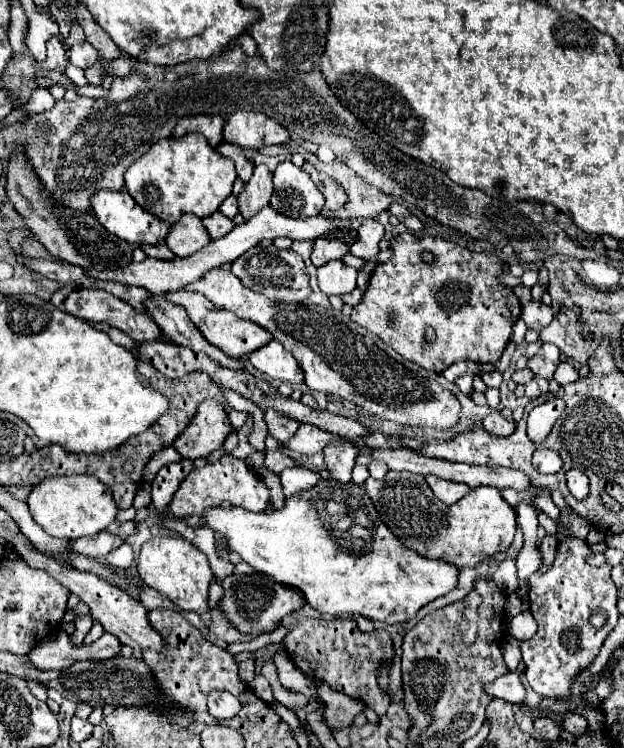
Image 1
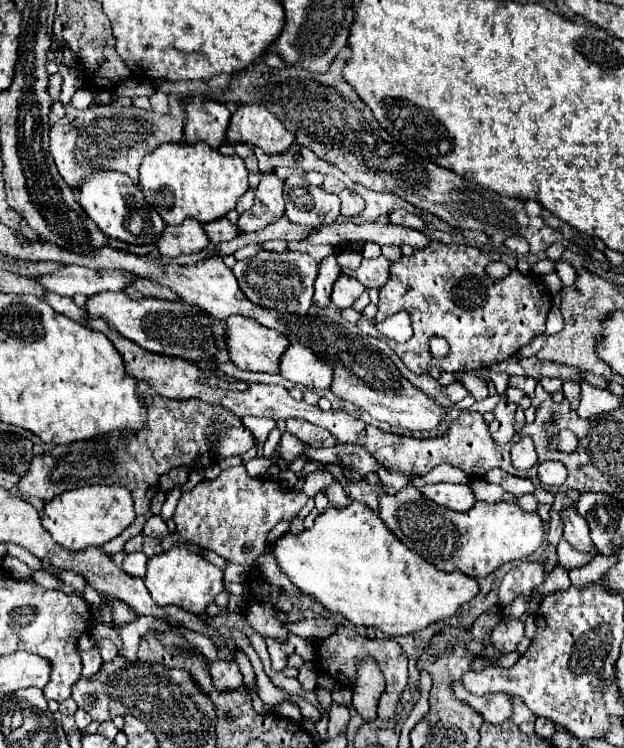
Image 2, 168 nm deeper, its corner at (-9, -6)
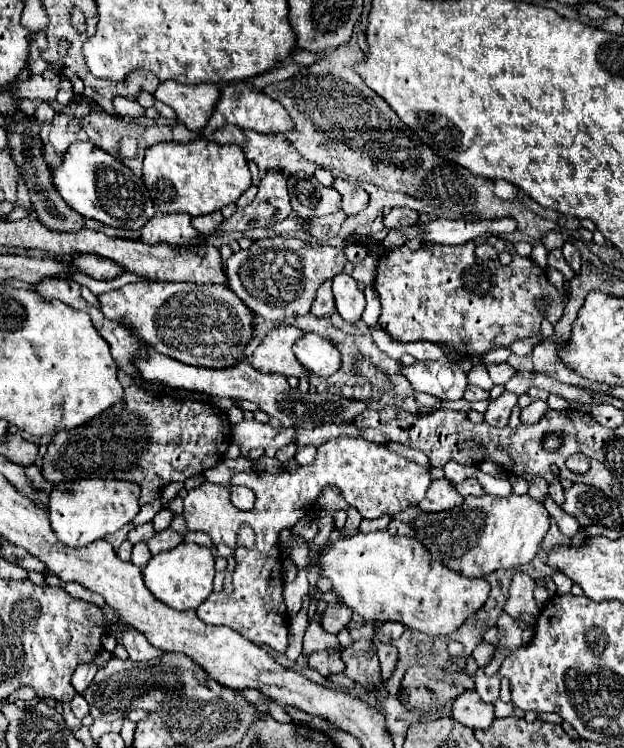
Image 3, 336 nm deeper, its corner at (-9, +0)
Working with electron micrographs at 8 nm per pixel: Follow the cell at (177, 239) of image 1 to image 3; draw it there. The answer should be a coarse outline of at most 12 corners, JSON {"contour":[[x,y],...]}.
{"contour":[[155,214],[147,244],[199,244],[189,214]]}

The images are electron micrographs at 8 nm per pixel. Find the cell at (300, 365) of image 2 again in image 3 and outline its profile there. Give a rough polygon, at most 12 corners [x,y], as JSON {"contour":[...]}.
{"contour":[[303,334],[293,352],[301,366],[321,378],[341,368],[335,344]]}

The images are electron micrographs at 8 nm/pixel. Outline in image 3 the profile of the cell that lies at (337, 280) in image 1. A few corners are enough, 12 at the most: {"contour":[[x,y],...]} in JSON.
{"contour":[[349,274],[333,278],[337,312],[347,322],[361,320],[365,296]]}

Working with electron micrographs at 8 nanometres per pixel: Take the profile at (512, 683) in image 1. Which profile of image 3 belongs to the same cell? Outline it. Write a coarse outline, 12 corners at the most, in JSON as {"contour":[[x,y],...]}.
{"contour":[[475,690],[453,702],[453,718],[477,730],[495,720],[495,706]]}

